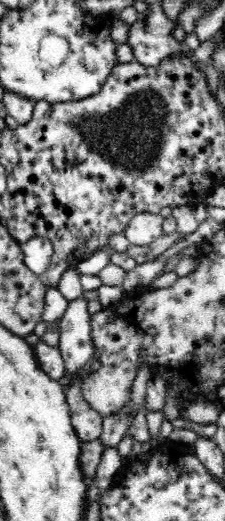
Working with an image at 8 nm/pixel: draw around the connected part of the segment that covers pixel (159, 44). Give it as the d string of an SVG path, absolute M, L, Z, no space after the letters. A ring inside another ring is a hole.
M143 16L133 24L129 29L129 39L127 45L133 50L134 60L145 67L157 67L165 58L180 54L181 52L190 52L185 43L179 43L175 36L155 36L147 30L147 24Z

